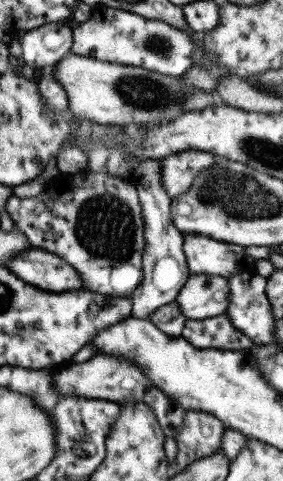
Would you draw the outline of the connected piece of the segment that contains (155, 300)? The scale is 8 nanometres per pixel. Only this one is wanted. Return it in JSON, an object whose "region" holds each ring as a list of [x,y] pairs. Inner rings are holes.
{"region":[[[146,159],[132,172],[130,183],[136,187],[139,205],[144,219],[144,254],[142,266],[144,278],[140,286],[129,297],[132,301],[132,317],[148,319],[154,310],[176,300],[178,292],[190,276],[184,251],[183,236],[170,220],[171,200],[162,179],[160,179],[160,159]]]}

